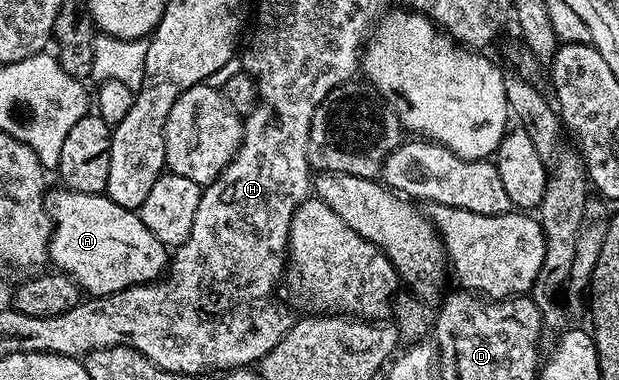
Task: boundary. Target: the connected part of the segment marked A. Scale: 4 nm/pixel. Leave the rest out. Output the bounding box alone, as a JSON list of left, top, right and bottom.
[45,188,169,297]

